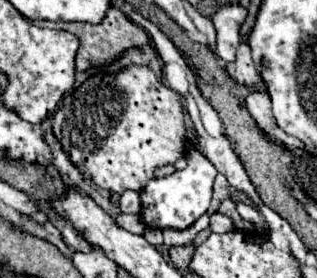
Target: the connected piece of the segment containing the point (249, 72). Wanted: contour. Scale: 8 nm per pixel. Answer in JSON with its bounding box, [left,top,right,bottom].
[235,44,261,86]

